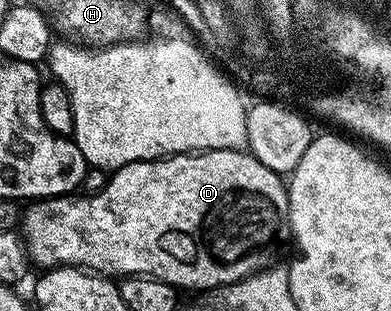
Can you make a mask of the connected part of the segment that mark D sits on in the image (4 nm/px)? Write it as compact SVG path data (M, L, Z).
M246 149L140 159L110 172L108 179L111 180L92 195L72 193L26 204L21 215L21 234L34 266L36 263L39 269L78 267L104 277L148 275L176 289L218 289L272 266L283 246L292 242L284 180L273 169L265 169Z

